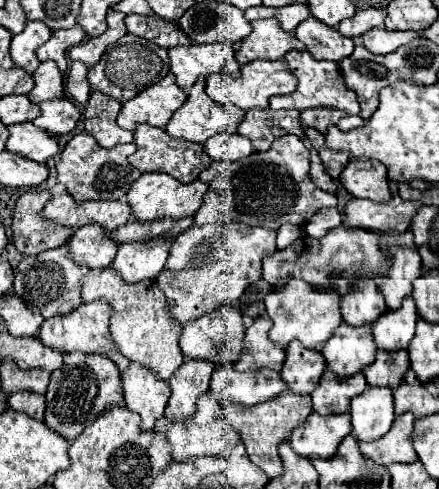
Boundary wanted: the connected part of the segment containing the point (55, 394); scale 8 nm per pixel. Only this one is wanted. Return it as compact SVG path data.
M66 353L60 369L52 371L50 385L46 389L46 417L44 421L52 427L52 431L60 433L66 441L74 441L84 425L92 423L104 409L112 405L124 407L124 393L120 387L120 371L104 355L92 353Z

